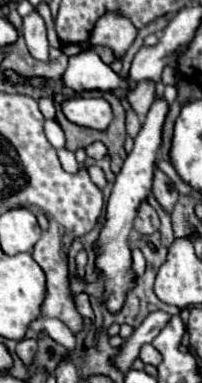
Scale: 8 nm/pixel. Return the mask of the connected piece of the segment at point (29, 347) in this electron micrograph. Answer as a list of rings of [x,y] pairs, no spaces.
[[[28,337],[20,339],[16,345],[16,353],[24,363],[30,363],[34,353],[36,353],[36,339],[28,339]]]

